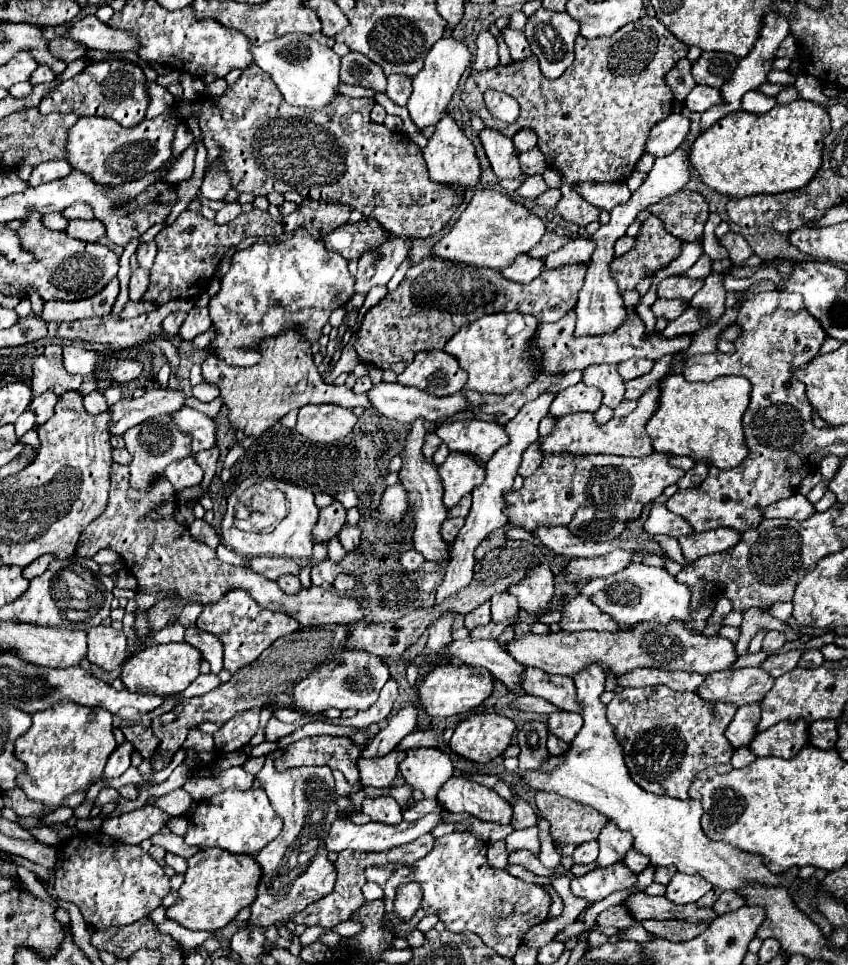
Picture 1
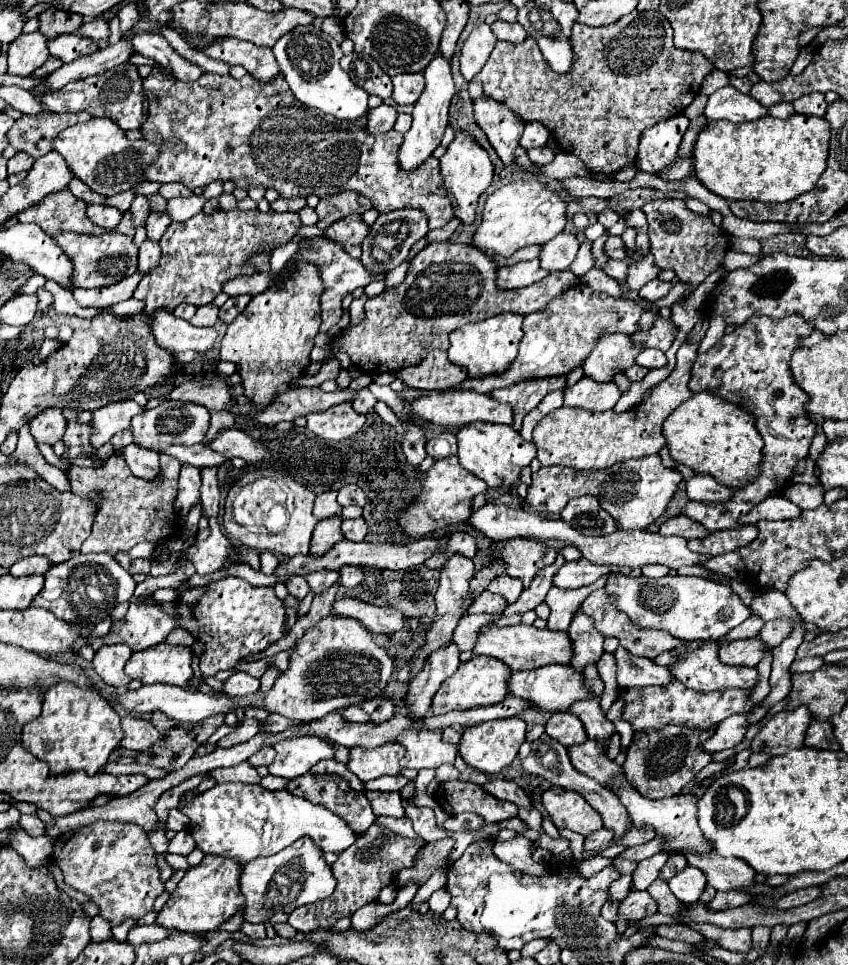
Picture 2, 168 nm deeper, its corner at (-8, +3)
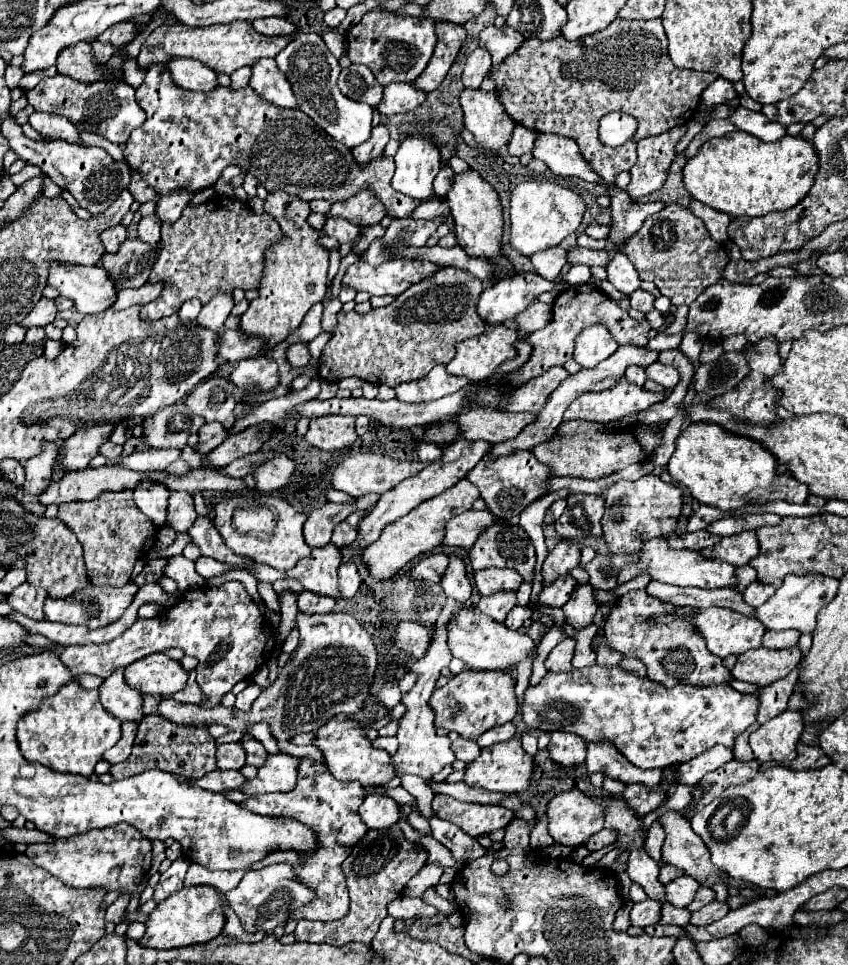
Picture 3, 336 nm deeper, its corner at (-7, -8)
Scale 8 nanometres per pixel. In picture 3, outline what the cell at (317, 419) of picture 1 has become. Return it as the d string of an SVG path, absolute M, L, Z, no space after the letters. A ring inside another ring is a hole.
M339 414L327 418L315 418L315 422L309 424L305 440L319 450L327 450L327 452L343 450L357 440L355 418L339 416Z

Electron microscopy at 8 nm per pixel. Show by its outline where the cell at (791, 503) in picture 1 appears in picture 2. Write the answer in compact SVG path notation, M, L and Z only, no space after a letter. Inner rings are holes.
M770 495L770 499L760 501L756 507L752 507L752 511L748 511L748 515L744 515L744 519L740 519L740 525L756 525L762 519L768 521L782 521L782 519L794 519L800 515L800 507L794 505L792 501L788 501L782 495Z

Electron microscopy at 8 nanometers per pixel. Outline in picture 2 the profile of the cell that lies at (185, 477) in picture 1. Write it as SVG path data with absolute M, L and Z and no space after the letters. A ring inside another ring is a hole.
M182 465L178 477L178 495L176 495L176 511L178 515L188 515L188 511L200 501L200 469L192 465Z

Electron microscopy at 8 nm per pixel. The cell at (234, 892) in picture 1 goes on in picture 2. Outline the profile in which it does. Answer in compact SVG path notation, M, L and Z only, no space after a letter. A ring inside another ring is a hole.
M206 855L198 867L186 871L176 891L158 911L156 925L186 933L208 933L218 929L224 921L228 921L236 911L244 905L244 895L240 893L240 865L234 859Z

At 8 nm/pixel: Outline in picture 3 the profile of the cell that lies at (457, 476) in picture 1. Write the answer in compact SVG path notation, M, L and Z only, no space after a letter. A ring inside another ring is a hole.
M463 478L463 482L457 482L451 490L445 490L443 494L429 498L425 502L421 502L419 506L415 506L407 516L391 522L385 526L385 530L381 532L379 540L369 544L363 552L365 564L369 566L371 574L375 578L389 578L393 576L399 568L403 568L407 562L411 562L413 558L417 558L419 554L427 554L431 552L435 546L439 546L443 542L445 536L445 524L457 516L463 514L467 510L471 510L473 502L479 498L479 490L477 486L473 486L467 478Z

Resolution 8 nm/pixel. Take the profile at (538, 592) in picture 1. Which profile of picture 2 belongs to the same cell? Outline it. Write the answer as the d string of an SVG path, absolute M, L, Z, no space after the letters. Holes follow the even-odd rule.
M520 537L494 543L490 547L490 553L492 557L506 563L506 571L510 577L518 577L524 587L528 587L540 569L554 563L558 551L544 541Z

